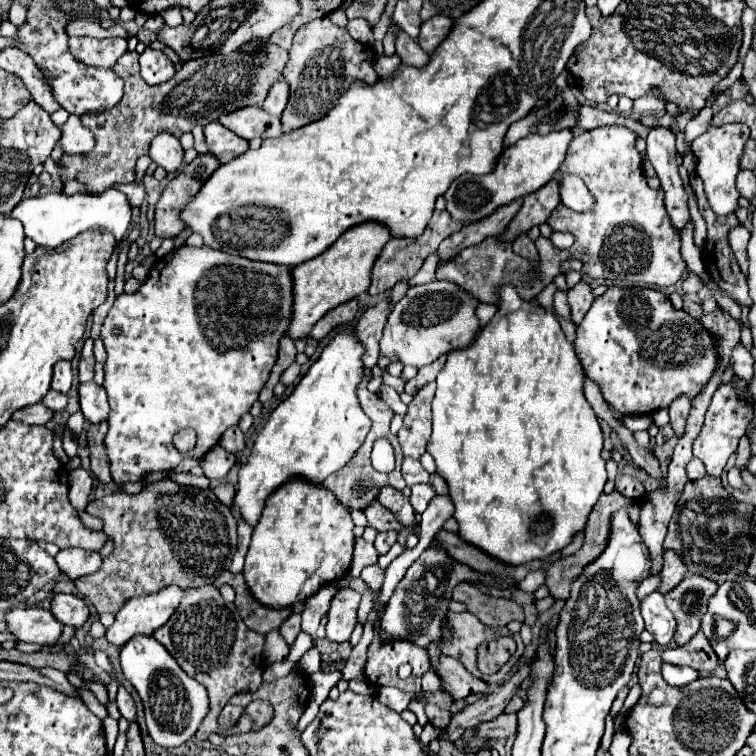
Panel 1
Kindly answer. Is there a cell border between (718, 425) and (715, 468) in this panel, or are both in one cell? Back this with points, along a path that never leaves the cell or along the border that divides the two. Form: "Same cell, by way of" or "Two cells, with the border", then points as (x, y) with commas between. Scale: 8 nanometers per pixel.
Same cell, by way of (712, 447)

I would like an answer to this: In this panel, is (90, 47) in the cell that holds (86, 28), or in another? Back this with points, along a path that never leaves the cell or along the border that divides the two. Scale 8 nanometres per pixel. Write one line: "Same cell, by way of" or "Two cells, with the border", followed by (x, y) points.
Two cells, with the border (69, 38), (90, 36), (100, 39), (125, 38), (126, 40), (128, 40)

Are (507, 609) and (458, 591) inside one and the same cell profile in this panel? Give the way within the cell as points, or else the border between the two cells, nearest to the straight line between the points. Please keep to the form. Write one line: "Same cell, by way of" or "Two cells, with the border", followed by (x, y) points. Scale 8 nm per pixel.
Same cell, by way of (483, 599)

